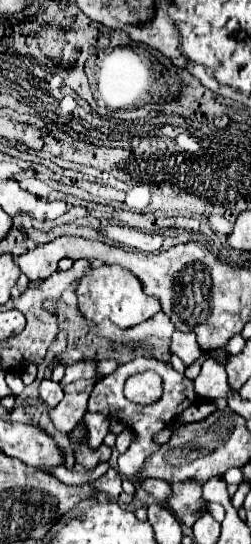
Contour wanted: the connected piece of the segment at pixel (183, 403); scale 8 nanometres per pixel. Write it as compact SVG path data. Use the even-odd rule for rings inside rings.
M135 357L133 361L125 363L125 365L119 365L111 375L107 377L101 377L93 391L91 391L91 397L89 397L89 405L87 405L87 411L95 411L95 413L103 413L107 417L115 417L119 421L123 421L135 435L137 435L137 441L131 443L131 447L127 449L125 455L119 455L119 473L131 481L137 481L157 503L165 503L165 499L171 495L171 487L167 481L161 481L161 479L145 479L145 481L139 481L137 479L137 473L139 469L143 467L145 459L157 451L159 445L153 443L153 435L161 429L165 429L169 423L175 421L175 417L179 417L187 407L193 405L193 399L195 399L195 391L193 391L193 381L189 381L185 375L177 373L171 365L163 363L163 361L157 361L153 357ZM147 369L153 369L155 373L159 373L163 377L163 397L153 403L153 405L147 405L147 407L141 407L141 405L135 405L131 401L127 401L123 397L123 385L125 381L129 379L129 375L133 373L141 373L141 371L147 371Z

